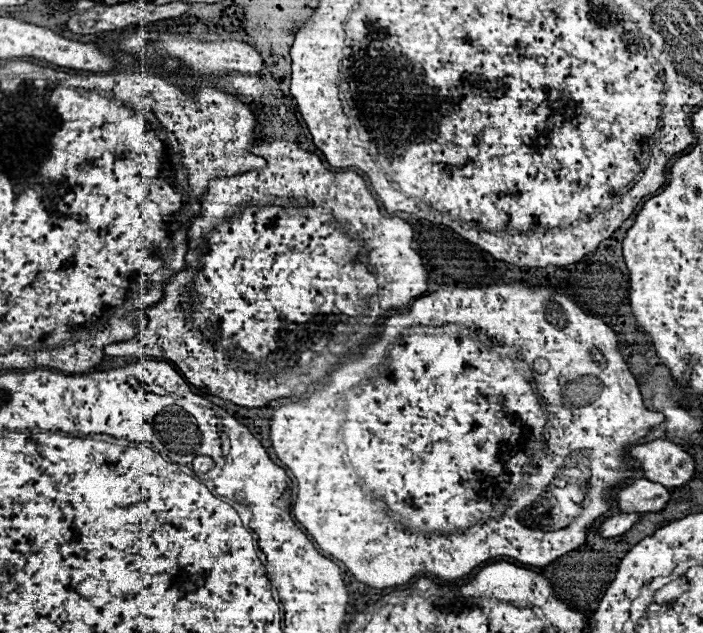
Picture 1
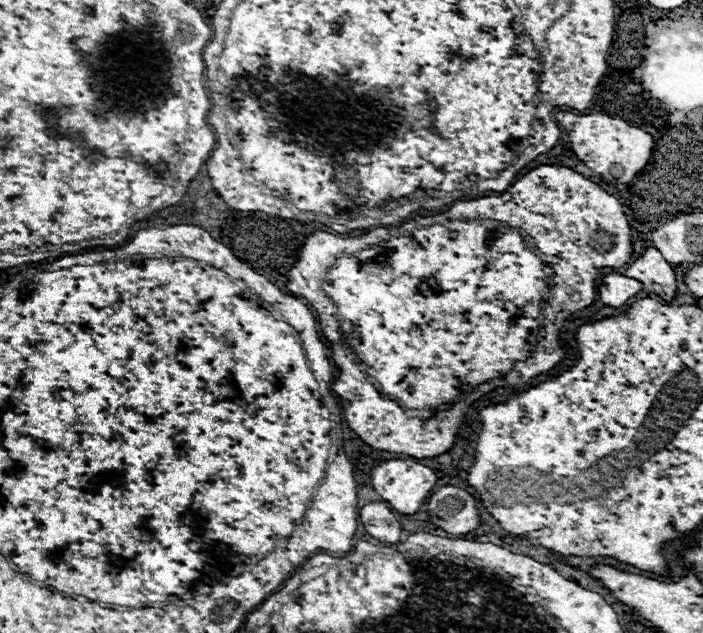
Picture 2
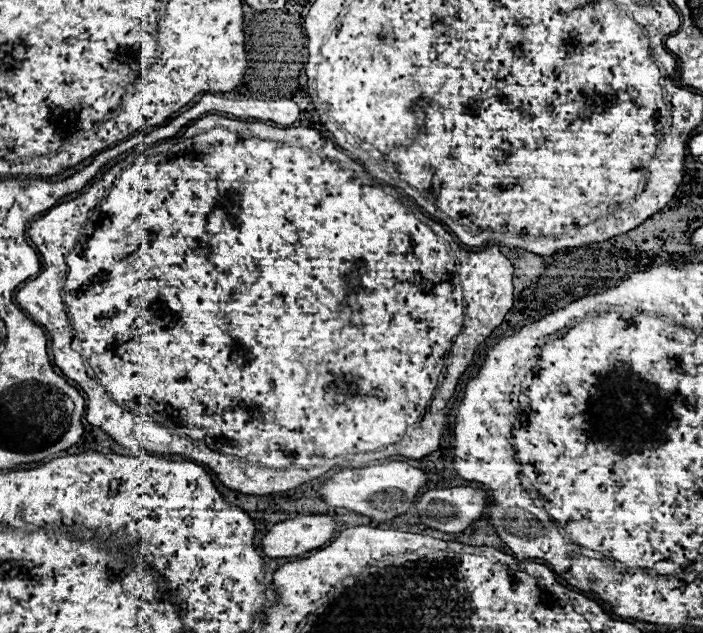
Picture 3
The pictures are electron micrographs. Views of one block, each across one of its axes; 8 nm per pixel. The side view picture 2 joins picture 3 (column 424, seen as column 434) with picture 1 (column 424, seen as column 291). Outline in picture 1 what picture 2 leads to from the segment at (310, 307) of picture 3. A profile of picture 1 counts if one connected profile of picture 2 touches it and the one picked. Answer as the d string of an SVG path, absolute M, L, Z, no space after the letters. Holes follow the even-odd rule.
M276 140L272 144L254 146L252 152L256 156L264 156L268 160L268 168L230 178L216 178L210 182L214 186L208 188L204 196L202 216L192 220L186 270L166 282L160 304L136 314L138 318L142 318L142 314L148 318L148 324L140 328L138 336L106 346L104 354L166 358L168 342L172 350L178 348L178 358L168 360L178 366L190 384L206 394L230 400L238 406L258 408L268 406L270 400L304 396L308 388L328 374L328 370L334 368L346 354L356 352L362 346L360 340L376 334L372 326L378 324L380 318L388 316L388 310L404 308L414 298L422 296L428 290L428 272L422 266L422 258L412 250L412 226L398 216L384 216L360 174L332 172L316 154L304 152L294 142ZM300 348L320 348L320 356L316 356L316 360L300 360Z

